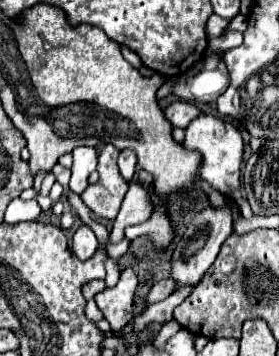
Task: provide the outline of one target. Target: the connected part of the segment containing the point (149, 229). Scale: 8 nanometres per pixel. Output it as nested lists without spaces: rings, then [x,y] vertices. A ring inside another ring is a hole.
[[[157,207],[145,223],[128,226],[124,233],[130,241],[139,235],[147,235],[155,243],[155,247],[159,247],[159,249],[167,247],[171,237],[173,237],[173,229],[171,229],[169,217],[165,213],[165,207]]]

